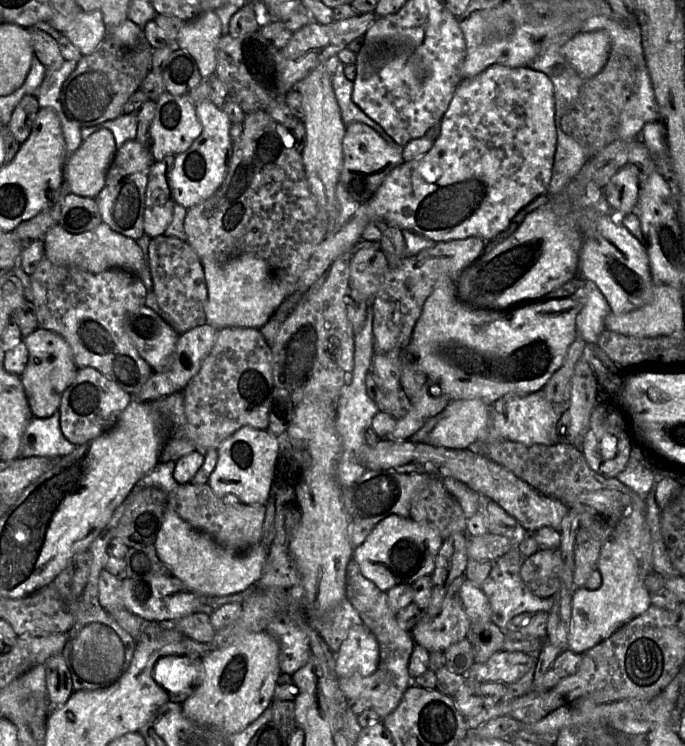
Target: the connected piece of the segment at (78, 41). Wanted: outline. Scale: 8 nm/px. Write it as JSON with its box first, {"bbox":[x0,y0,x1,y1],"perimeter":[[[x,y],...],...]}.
{"bbox":[63,11,108,56],"perimeter":[[[80,11],[63,35],[86,56],[101,45],[108,35],[108,28],[100,11]]]}

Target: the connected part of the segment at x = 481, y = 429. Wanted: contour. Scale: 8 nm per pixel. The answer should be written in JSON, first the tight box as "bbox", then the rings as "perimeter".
{"bbox":[427,399,490,449],"perimeter":[[[480,399],[450,401],[441,420],[427,435],[427,444],[448,449],[467,449],[487,439],[490,407]]]}

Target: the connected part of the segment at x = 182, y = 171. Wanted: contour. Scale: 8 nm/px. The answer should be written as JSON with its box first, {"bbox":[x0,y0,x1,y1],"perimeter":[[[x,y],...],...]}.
{"bbox":[170,99,233,209],"perimeter":[[[210,99],[196,105],[197,116],[202,124],[201,134],[191,146],[174,158],[170,174],[170,189],[174,202],[186,209],[209,198],[222,184],[230,165],[233,142],[230,137],[232,122],[227,114]]]}

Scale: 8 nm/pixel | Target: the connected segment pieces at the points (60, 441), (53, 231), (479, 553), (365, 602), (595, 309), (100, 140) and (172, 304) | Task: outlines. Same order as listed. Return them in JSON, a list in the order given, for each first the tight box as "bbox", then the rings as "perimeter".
[{"bbox":[18,412,76,458],"perimeter":[[[55,412],[46,419],[32,418],[22,435],[18,458],[64,457],[76,448],[76,445],[63,436],[60,415],[59,412]]]},{"bbox":[44,222,146,275],"perimeter":[[[104,222],[80,234],[69,233],[59,224],[52,226],[44,236],[44,257],[56,266],[76,267],[92,274],[120,269],[138,275],[146,265],[138,242],[112,230]]]},{"bbox":[468,532,517,562],"perimeter":[[[490,532],[480,536],[468,536],[468,559],[494,562],[515,547],[517,540]]]},{"bbox":[339,559,416,720],"perimeter":[[[351,559],[346,571],[346,598],[358,611],[363,624],[374,634],[380,651],[378,668],[370,676],[354,674],[339,679],[339,687],[346,699],[367,699],[380,720],[392,713],[400,704],[407,688],[411,685],[408,663],[416,645],[410,632],[403,630],[387,603],[387,593],[380,590],[361,572],[359,565]]]},{"bbox":[576,280,611,343],"perimeter":[[[584,280],[577,296],[584,298],[584,307],[576,318],[578,335],[586,343],[597,343],[606,329],[605,318],[611,313],[606,298],[593,282]]]},{"bbox":[66,129,116,198],"perimeter":[[[99,129],[83,141],[66,165],[70,192],[96,198],[116,151],[115,138],[109,129]]]},{"bbox":[148,235,208,335],"perimeter":[[[158,235],[148,247],[148,266],[153,292],[161,310],[169,316],[169,325],[182,335],[206,323],[205,303],[208,291],[201,260],[194,249],[177,237]]]}]

